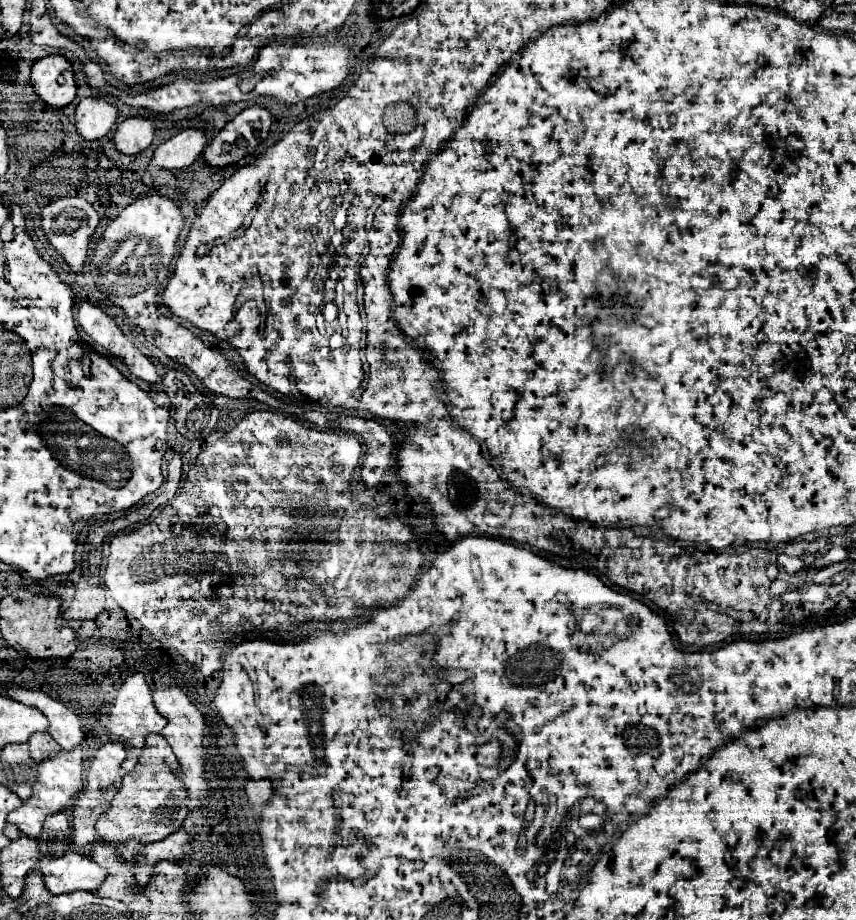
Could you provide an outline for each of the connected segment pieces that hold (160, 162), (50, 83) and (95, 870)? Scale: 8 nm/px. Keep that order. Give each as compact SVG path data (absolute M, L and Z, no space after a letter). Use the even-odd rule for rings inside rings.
M186 128L178 132L176 136L172 136L170 140L166 140L164 144L160 144L154 150L152 162L158 168L166 168L166 170L188 168L202 154L206 144L208 144L206 130Z
M46 56L36 60L32 64L30 82L34 84L40 100L54 108L62 108L76 98L78 86L74 80L74 68L64 56ZM60 74L66 76L64 84L58 82Z
M44 850L38 870L52 894L72 894L78 890L96 892L96 888L100 888L100 884L108 878L108 870L104 866L74 850L50 854L50 858L48 850Z

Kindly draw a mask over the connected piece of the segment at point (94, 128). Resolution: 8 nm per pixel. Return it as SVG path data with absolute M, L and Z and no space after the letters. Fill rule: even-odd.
M82 98L76 108L76 128L82 138L98 140L116 124L118 108L106 98Z

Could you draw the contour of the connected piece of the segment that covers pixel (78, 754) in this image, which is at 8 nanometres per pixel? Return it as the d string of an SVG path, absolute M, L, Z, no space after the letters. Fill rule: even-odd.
M76 748L72 752L58 752L56 756L52 756L46 762L38 764L38 784L34 788L34 796L24 800L24 804L8 814L8 822L16 824L26 836L30 838L38 838L38 834L42 832L44 820L52 814L58 814L62 810L66 810L72 800L80 794L80 788L84 788L84 780L82 780L82 750Z

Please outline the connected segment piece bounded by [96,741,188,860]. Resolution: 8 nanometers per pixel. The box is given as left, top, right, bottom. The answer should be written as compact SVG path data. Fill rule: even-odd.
M166 741L162 746L165 748L144 748L138 762L138 766L142 768L136 766L132 772L124 776L118 794L110 802L110 810L96 822L100 838L116 842L118 854L124 860L134 860L146 844L162 840L174 830L178 830L184 818L188 816L188 806L186 806L188 796L182 784L172 784L178 782L180 764Z

